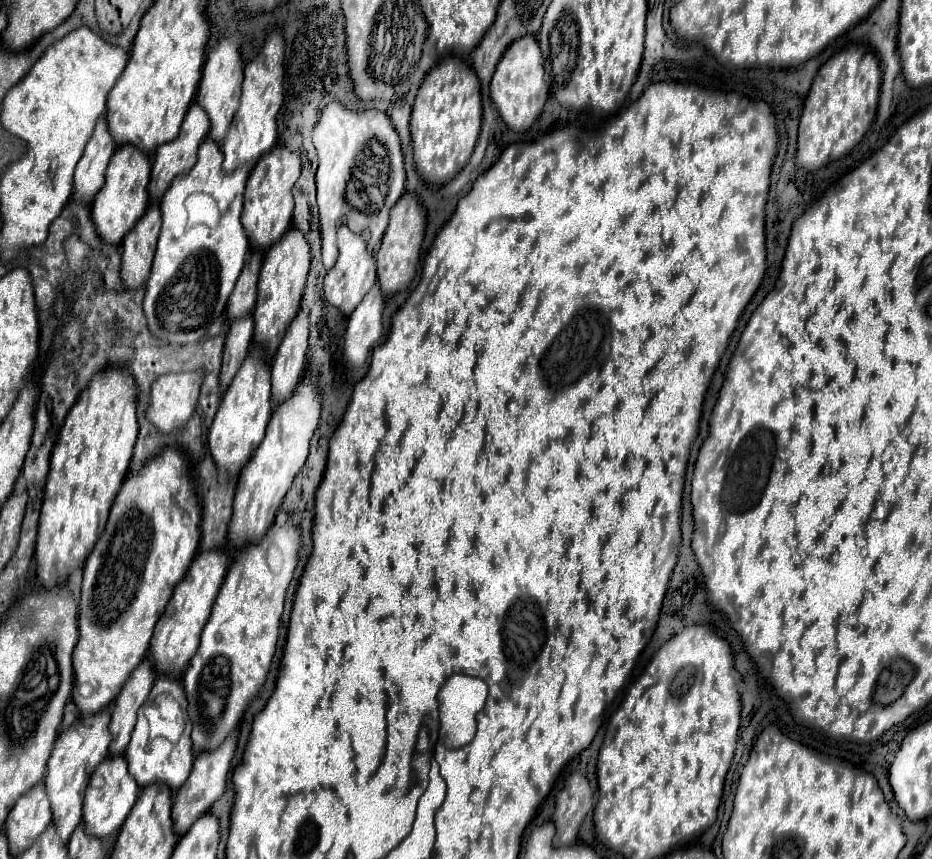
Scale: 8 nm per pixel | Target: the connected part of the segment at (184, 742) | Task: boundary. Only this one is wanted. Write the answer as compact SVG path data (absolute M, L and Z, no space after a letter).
M143 709L139 711L139 719L137 719L137 725L135 725L135 731L133 731L133 737L129 741L129 747L125 751L125 759L129 763L129 771L131 775L137 779L137 783L141 787L147 787L155 781L163 781L165 785L169 785L173 791L177 791L179 787L183 787L183 783L187 781L187 775L191 773L191 763L193 763L193 753L191 753L191 737L189 737L189 729L187 733L181 735L179 743L173 745L173 749L169 753L161 753L161 755L153 755L153 751L147 749L147 741L149 741L149 723L145 719L145 713Z

